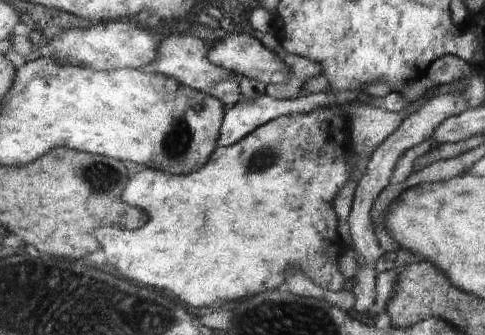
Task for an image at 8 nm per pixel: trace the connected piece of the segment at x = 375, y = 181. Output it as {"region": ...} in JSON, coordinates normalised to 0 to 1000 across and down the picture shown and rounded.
{"region":[[[946,275],[899,284],[897,290],[876,299],[872,313],[858,334],[841,343],[829,361],[829,370],[825,370],[796,418],[788,418],[781,430],[773,430],[748,528],[732,561],[734,573],[718,654],[726,707],[726,740],[736,752],[736,779],[740,785],[740,809],[726,839],[726,866],[732,878],[732,910],[728,919],[742,931],[742,937],[755,937],[755,931],[771,925],[771,907],[777,887],[773,857],[773,824],[777,812],[773,809],[773,788],[779,770],[798,752],[784,737],[779,710],[767,678],[765,627],[769,624],[773,597],[802,546],[808,543],[810,513],[827,460],[845,448],[852,436],[866,430],[870,421],[887,415],[893,406],[895,385],[907,373],[913,358],[948,340],[965,319],[963,304],[953,293]]]}

